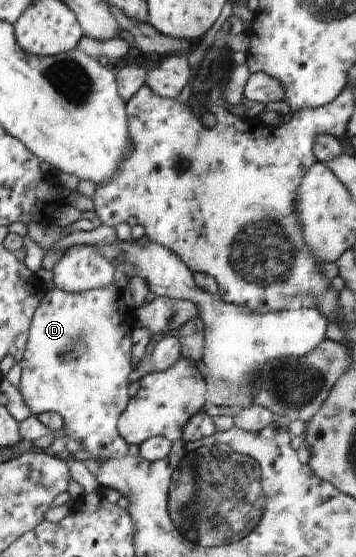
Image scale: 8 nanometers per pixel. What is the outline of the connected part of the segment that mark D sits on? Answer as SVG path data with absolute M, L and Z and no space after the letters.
M114 282L107 287L86 292L66 292L56 287L42 297L29 328L29 337L21 366L20 398L34 416L55 412L63 420L68 438L81 442L84 450L96 460L125 457L129 443L119 432L119 419L130 403L128 377L134 369L132 363L132 331L137 326L136 308L128 307L122 289Z

